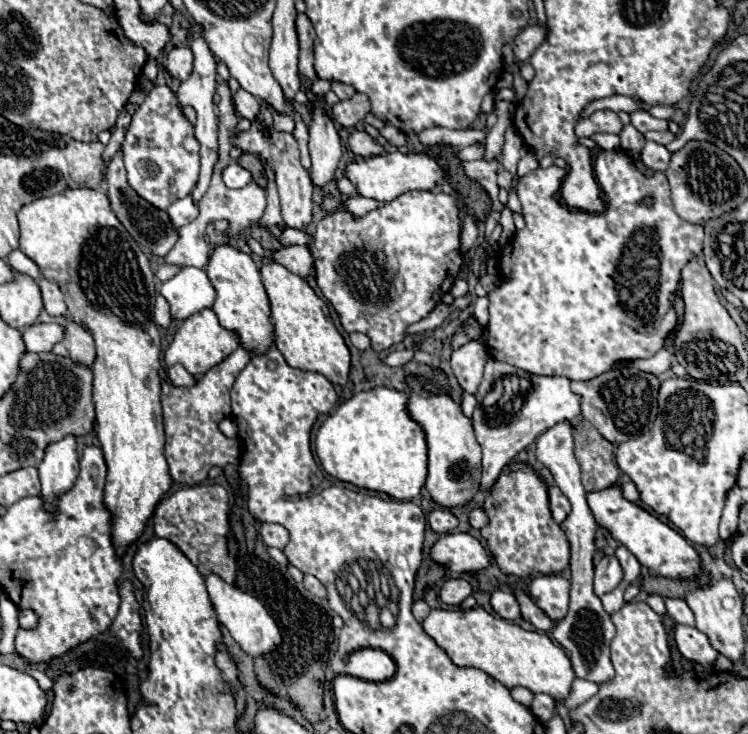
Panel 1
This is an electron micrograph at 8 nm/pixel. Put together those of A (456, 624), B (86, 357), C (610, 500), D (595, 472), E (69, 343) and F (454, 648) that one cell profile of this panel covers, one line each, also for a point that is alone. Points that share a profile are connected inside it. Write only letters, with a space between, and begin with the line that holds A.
A F
B E
C
D

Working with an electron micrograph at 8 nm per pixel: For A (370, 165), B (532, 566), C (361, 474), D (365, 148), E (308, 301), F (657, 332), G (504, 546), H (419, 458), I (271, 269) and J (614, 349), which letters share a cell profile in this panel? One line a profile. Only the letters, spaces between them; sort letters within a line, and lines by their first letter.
A
B G
C H
D
E I
F J

